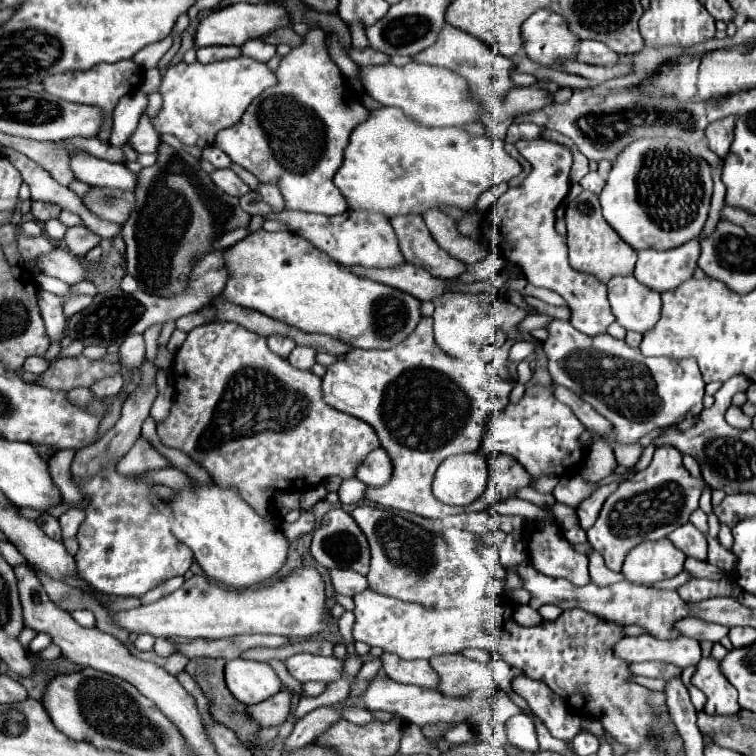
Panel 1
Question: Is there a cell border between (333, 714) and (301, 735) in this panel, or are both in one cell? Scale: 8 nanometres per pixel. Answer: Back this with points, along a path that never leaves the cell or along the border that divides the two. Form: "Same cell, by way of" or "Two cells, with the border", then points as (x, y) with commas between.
Same cell, by way of (317, 722)

